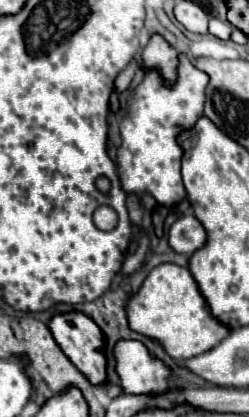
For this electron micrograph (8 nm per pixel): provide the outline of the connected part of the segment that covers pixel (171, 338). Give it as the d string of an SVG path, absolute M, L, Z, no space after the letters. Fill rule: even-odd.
M159 264L149 272L143 286L127 304L127 318L131 330L157 338L169 356L175 360L187 360L205 350L211 350L221 342L231 330L227 324L219 322L207 306L205 296L201 294L191 270L177 264Z

